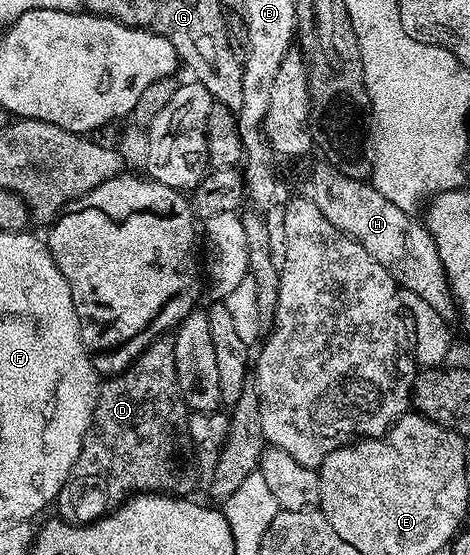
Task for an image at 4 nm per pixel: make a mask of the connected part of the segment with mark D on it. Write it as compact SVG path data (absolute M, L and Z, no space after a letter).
M159 337L124 372L106 377L100 383L95 412L85 433L81 451L73 471L57 494L56 517L62 522L84 524L113 513L127 496L139 493L192 495L192 490L197 486L199 471L195 447L189 435L190 413L177 383L172 337Z

